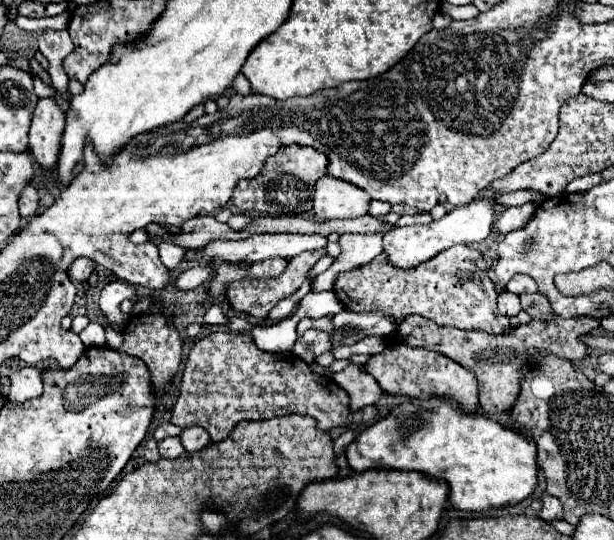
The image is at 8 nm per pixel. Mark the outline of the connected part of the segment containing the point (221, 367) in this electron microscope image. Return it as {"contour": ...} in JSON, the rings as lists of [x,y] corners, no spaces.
{"contour":[[[215,331],[205,337],[201,337],[187,359],[183,381],[181,381],[181,395],[173,407],[171,423],[177,427],[191,427],[191,425],[201,425],[205,431],[211,435],[213,441],[221,441],[225,435],[231,433],[231,429],[237,425],[237,421],[251,419],[251,421],[261,421],[261,419],[271,419],[279,415],[289,415],[289,413],[299,413],[299,415],[311,415],[317,419],[317,427],[323,431],[329,431],[333,427],[349,427],[351,423],[369,423],[377,415],[377,407],[365,407],[357,413],[347,413],[347,393],[333,381],[333,391],[331,391],[331,379],[329,377],[315,377],[311,367],[301,361],[295,353],[267,353],[257,349],[255,341],[245,335],[245,333],[233,333],[233,331]]]}

